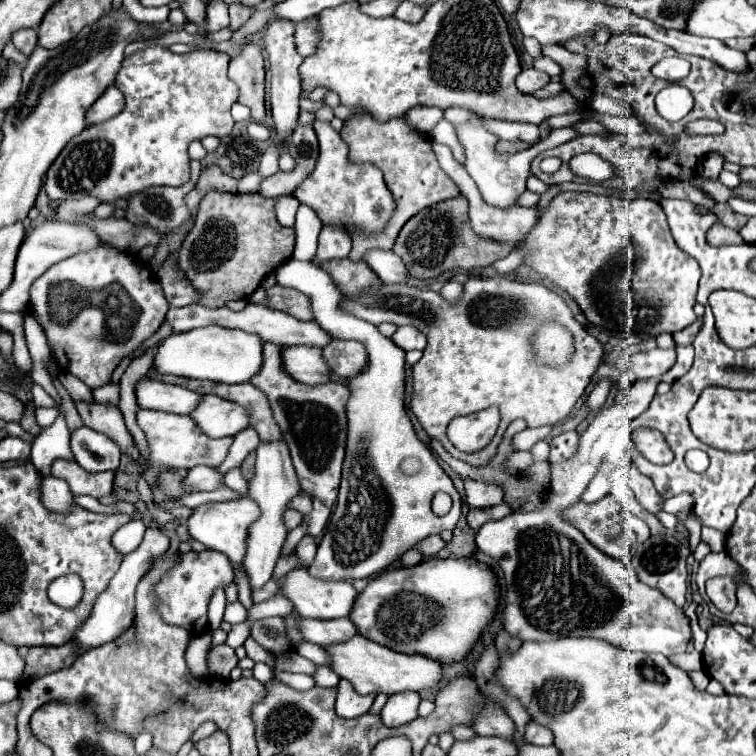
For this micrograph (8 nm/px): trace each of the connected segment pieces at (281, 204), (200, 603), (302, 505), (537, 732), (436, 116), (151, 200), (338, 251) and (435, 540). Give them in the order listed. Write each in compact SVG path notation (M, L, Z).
M292 194L274 198L274 210L276 210L278 222L282 226L294 226L294 216L296 216L296 210L299 206L300 202Z
M216 550L206 552L188 552L180 556L180 564L172 568L164 580L156 586L158 610L168 624L186 628L190 634L202 632L208 628L208 602L216 586L228 586L234 578L230 560Z
M300 493L288 503L287 507L295 509L305 516L313 510L313 502L310 497Z
M530 720L530 722L526 724L524 738L526 738L528 744L536 744L536 746L550 746L550 744L554 742L552 732L550 732L546 726L542 726L542 724L534 722L534 720Z
M416 106L410 112L406 112L406 120L412 128L428 134L442 120L442 110L440 108L428 108L428 106Z
M192 160L192 178L188 184L170 188L170 186L150 186L142 192L136 192L134 196L128 196L128 208L126 208L126 220L132 224L150 224L158 226L162 234L182 226L188 218L188 208L184 204L184 196L196 186L198 174L200 174L200 162Z
M324 226L318 240L318 252L312 260L314 266L322 266L324 262L346 258L352 248L350 236L346 236L342 230L334 230L330 226Z
M432 535L419 542L415 548L420 550L424 557L431 557L436 556L445 545L440 535Z

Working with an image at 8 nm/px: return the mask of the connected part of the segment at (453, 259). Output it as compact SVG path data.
M456 196L452 200L444 200L430 208L424 208L422 212L412 216L402 226L392 252L404 260L412 278L428 280L428 278L434 278L452 268L464 268L464 270L486 268L486 266L494 264L496 260L508 256L510 246L488 240L488 238L480 238L470 228L466 198Z

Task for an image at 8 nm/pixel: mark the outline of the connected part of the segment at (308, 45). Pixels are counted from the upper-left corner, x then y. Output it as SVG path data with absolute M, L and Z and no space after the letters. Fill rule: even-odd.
M316 16L308 18L308 20L302 20L296 24L296 50L300 56L310 56L314 54L316 46L318 46L318 40L320 40L320 32L318 32L318 20Z

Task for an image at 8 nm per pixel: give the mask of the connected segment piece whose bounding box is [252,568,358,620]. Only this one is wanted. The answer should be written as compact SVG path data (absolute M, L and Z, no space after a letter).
M296 568L292 572L288 572L284 578L274 580L274 584L270 586L262 586L258 588L258 592L252 592L252 602L262 602L268 600L274 594L284 594L292 600L294 608L304 616L304 618L312 618L312 620L334 620L334 618L346 618L352 612L354 600L358 596L356 588L350 582L328 582L328 580L318 580L312 578L308 574L308 570Z

